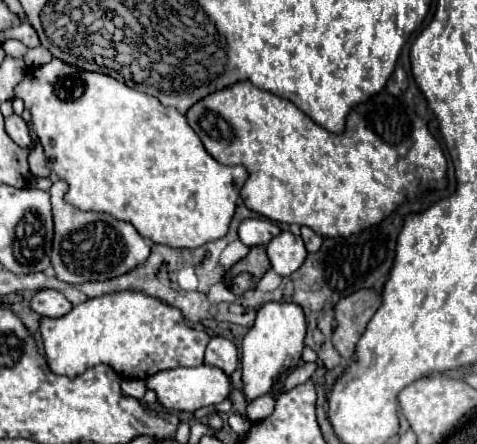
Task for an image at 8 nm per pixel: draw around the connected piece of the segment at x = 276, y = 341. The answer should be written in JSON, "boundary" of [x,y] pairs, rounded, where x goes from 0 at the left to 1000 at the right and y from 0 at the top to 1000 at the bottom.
{"boundary":[[[556,682],[539,700],[535,732],[509,764],[505,777],[505,836],[509,881],[518,908],[560,890],[589,842],[623,822],[635,795],[639,764],[639,709],[618,682]]]}

